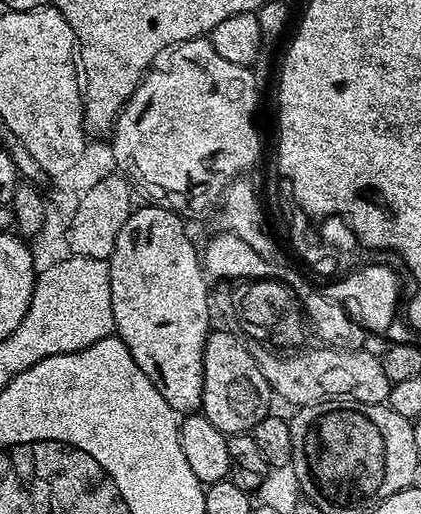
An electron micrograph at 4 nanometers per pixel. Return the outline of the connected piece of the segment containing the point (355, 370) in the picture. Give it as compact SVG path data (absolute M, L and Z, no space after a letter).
M363 348L360 350L305 349L281 352L285 354L276 354L273 350L256 351L259 368L263 376L267 376L267 384L280 401L282 398L283 401L290 402L293 408L300 408L338 400L381 404L388 399L391 383L387 380L387 372L383 372L383 364L378 355L368 354Z

